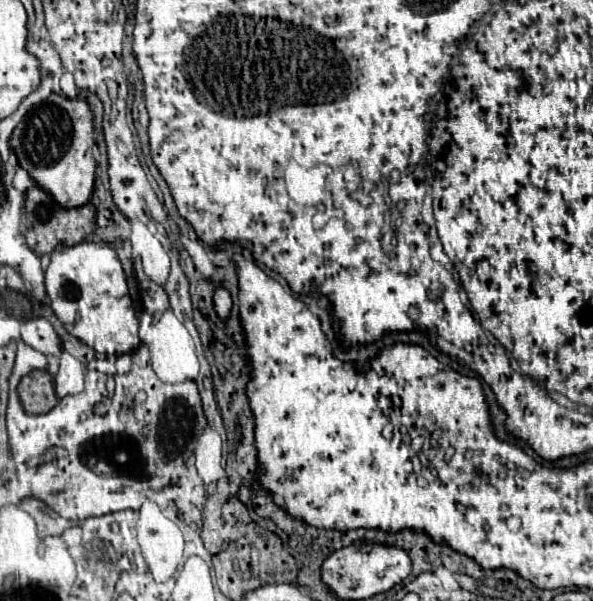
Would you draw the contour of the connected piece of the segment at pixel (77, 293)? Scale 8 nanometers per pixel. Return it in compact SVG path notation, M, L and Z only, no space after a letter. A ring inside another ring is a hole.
M81 242L71 248L57 246L45 270L45 290L65 330L95 352L125 354L139 344L139 322L131 308L125 274L115 250L107 244Z

